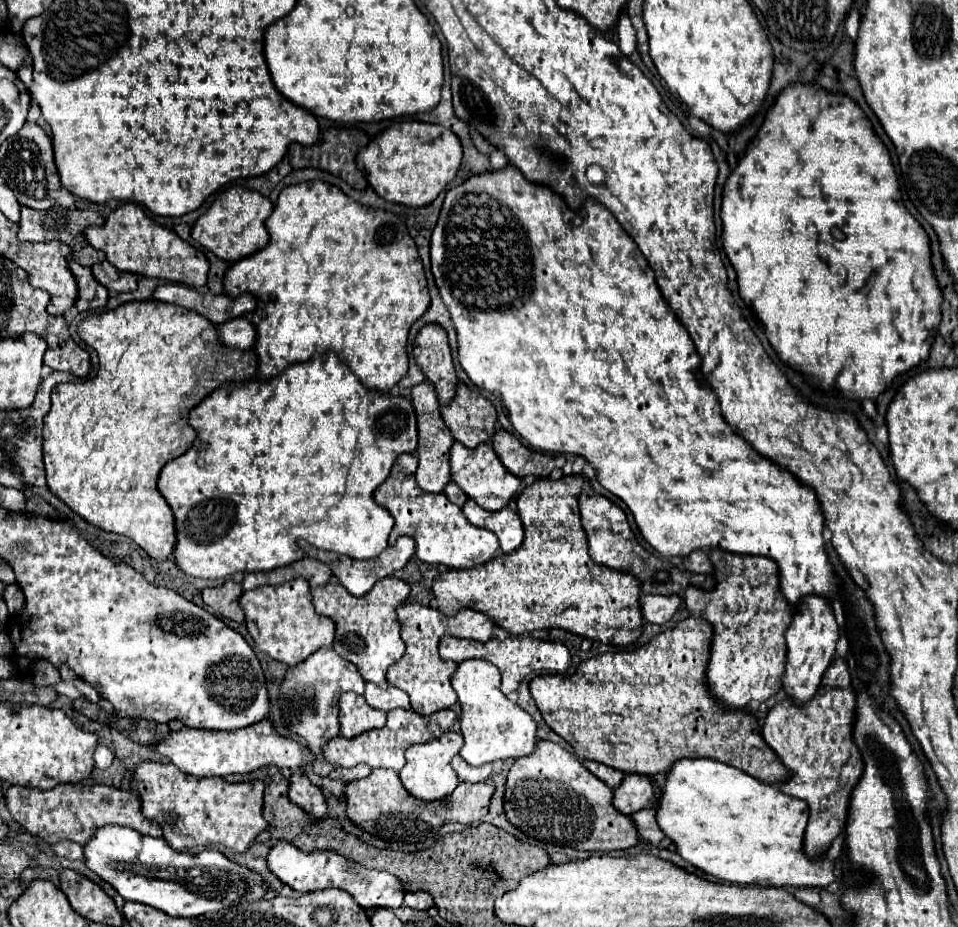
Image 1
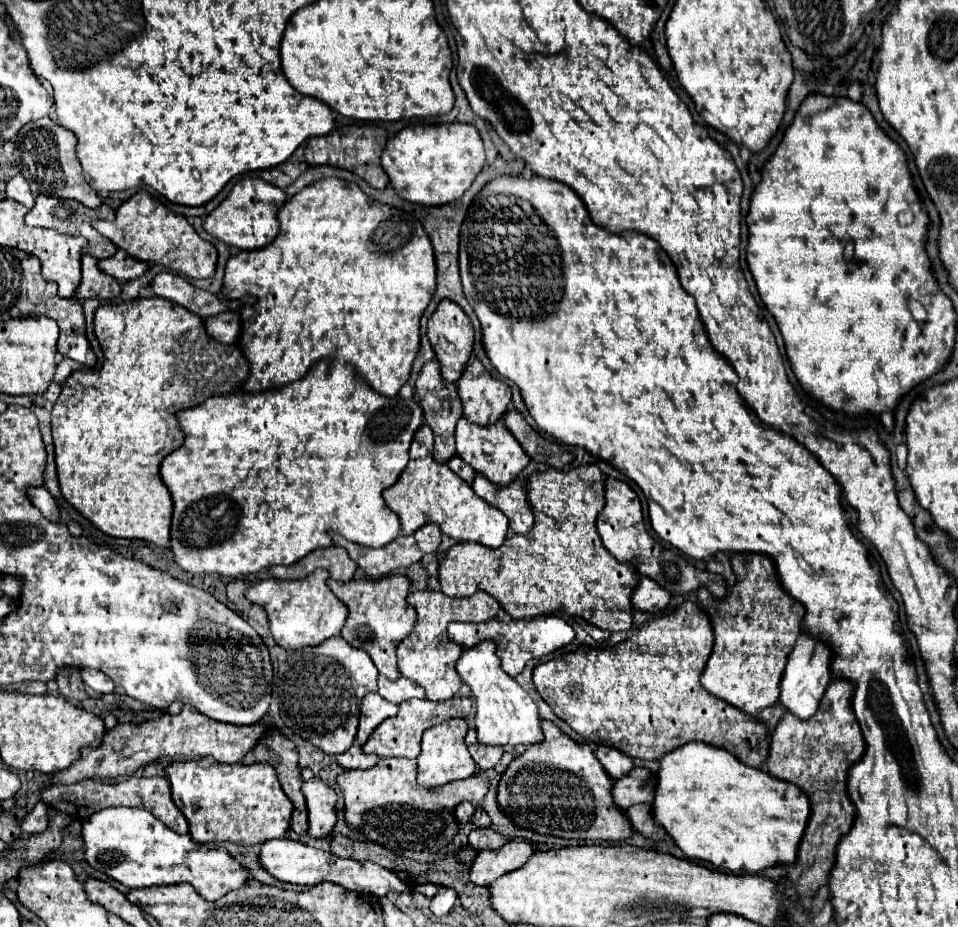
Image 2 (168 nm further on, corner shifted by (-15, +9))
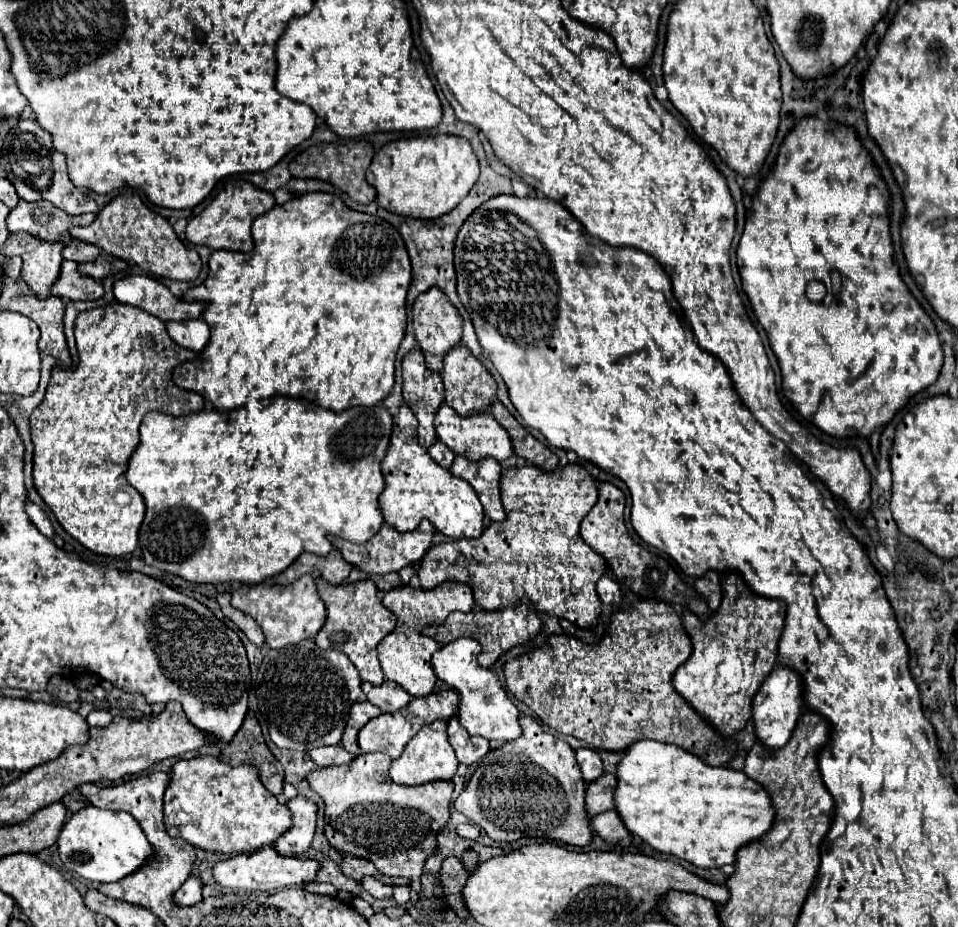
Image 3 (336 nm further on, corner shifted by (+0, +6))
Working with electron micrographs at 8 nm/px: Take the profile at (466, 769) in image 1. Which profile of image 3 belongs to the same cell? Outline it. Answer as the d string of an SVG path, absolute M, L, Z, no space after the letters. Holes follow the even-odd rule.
M451 717L447 723L449 723L449 727L447 727L449 743L453 745L459 763L463 763L463 765L479 763L487 755L487 751L489 751L489 741L485 737L471 737L459 725L457 717Z

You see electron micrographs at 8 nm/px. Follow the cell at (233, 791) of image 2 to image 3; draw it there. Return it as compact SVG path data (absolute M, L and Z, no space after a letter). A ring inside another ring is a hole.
M201 755L193 759L181 759L173 765L171 783L165 791L165 829L171 837L181 837L193 847L217 853L251 853L263 845L273 845L289 827L291 811L273 793L269 793L261 781L259 771L253 765L227 765L217 757Z

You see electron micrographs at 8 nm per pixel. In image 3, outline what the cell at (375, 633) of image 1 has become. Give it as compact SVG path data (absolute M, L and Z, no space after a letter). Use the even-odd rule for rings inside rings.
M317 577L317 587L327 607L327 621L321 627L321 631L315 635L317 647L345 653L357 667L361 681L369 681L373 685L379 685L381 681L385 681L375 647L389 631L393 631L397 619L389 609L383 607L377 585L371 579L363 579L363 581L355 581L347 585L331 585L331 583L325 583L325 579Z

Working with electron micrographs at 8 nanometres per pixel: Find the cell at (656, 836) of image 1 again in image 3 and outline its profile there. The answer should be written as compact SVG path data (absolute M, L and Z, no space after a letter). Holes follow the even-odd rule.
M617 811L599 813L589 819L589 825L595 835L599 835L603 841L611 845L631 845L631 833L625 831L625 825L621 823L621 819L617 819Z

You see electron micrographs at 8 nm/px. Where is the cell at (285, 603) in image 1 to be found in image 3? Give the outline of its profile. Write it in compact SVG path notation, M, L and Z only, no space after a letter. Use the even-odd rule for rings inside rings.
M307 573L297 583L277 585L277 583L259 583L259 585L241 585L231 593L231 603L239 611L251 615L263 629L267 645L271 649L297 645L307 637L315 637L319 627L325 623L325 605L317 593L315 575Z

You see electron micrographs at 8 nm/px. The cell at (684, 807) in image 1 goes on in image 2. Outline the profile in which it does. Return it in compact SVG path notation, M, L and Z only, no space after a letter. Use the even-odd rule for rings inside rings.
M688 742L660 760L652 808L656 822L666 828L688 858L710 862L712 866L734 874L756 874L772 866L796 864L798 846L810 820L810 800L802 788L778 780L768 772L750 768L724 748L704 742Z

